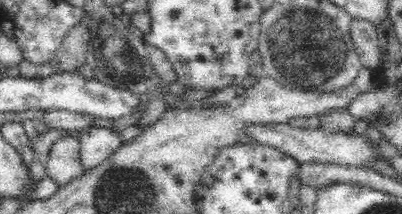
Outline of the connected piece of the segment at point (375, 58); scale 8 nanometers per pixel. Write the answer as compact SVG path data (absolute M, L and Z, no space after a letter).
M354 19L351 20L349 27L353 47L362 66L375 69L381 57L376 27L363 20Z

